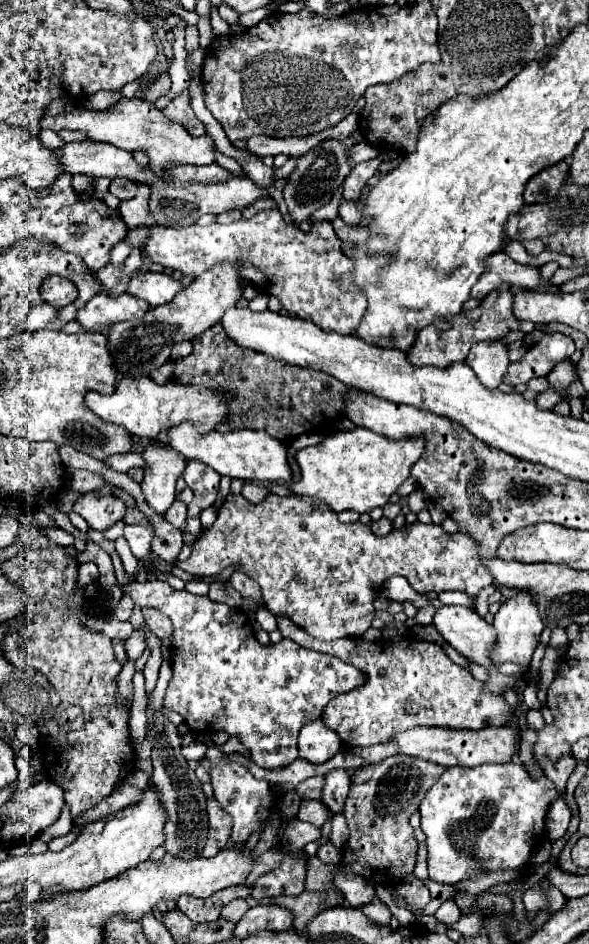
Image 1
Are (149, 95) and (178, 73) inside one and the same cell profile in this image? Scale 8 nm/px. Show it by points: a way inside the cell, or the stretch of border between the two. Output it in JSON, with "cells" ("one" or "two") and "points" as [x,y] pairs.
{"cells":"two","points":[[154,103],[158,98],[165,96],[171,90],[171,79],[169,79],[168,73]]}

